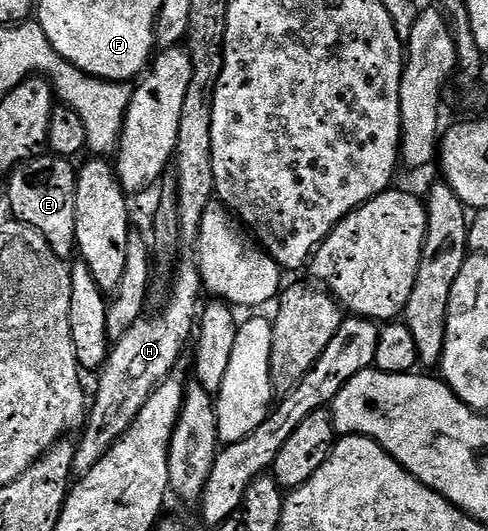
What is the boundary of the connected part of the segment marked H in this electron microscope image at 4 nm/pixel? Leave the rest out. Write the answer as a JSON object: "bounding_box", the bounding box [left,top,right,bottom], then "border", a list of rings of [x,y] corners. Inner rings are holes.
{"bounding_box":[73,263,203,474],"border":[[[178,263],[175,268],[175,275],[172,277],[173,293],[169,296],[169,301],[165,304],[165,309],[161,312],[158,320],[149,320],[150,318],[142,318],[138,320],[137,325],[131,330],[127,330],[127,334],[123,334],[123,338],[116,341],[112,345],[108,360],[105,361],[105,367],[100,369],[101,385],[97,388],[97,397],[92,397],[91,407],[87,412],[87,423],[80,433],[81,440],[77,444],[77,453],[75,454],[75,462],[73,463],[74,473],[86,474],[99,463],[102,458],[113,449],[113,444],[118,440],[127,429],[133,425],[135,418],[152,394],[174,368],[178,367],[181,351],[185,348],[185,343],[190,340],[195,332],[195,325],[199,320],[199,303],[197,299],[203,296],[203,285],[201,283],[201,270],[196,263],[189,264]]]}

